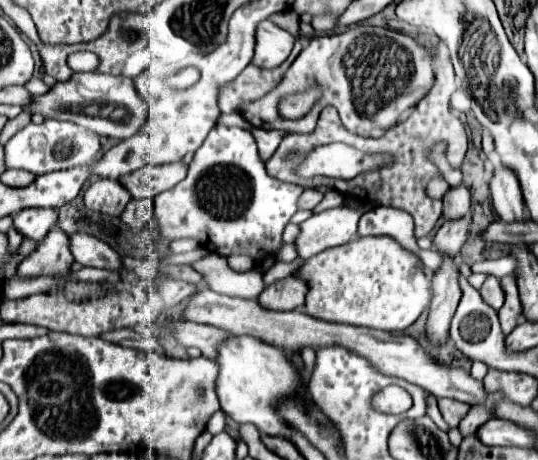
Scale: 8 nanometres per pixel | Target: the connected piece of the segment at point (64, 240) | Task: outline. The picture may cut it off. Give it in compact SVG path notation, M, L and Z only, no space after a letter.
M55 226L19 264L19 276L47 276L47 274L63 274L69 272L73 262L73 254L69 250L69 236Z

